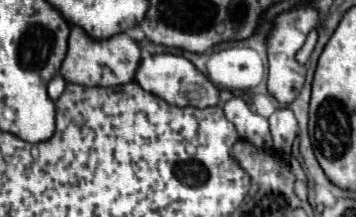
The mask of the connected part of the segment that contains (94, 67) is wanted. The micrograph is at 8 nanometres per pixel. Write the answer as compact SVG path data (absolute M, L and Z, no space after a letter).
M72 27L70 41L68 41L68 53L66 53L66 59L62 61L60 75L70 83L76 81L78 85L100 85L100 87L126 85L134 81L140 61L142 61L142 53L140 53L138 43L132 41L126 33L120 33L104 41L94 41L80 27Z

